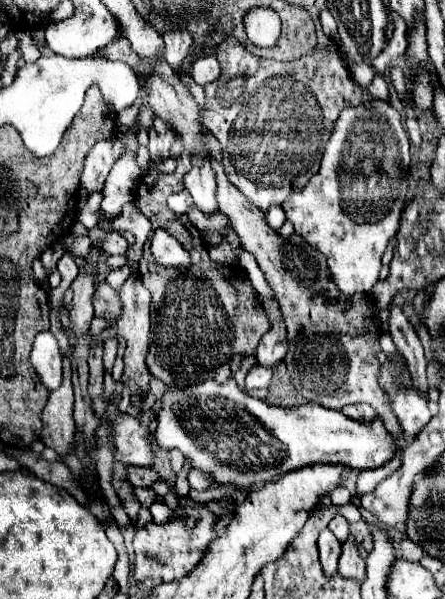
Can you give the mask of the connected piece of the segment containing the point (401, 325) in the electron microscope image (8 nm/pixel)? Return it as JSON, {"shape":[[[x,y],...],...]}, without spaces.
{"shape":[[[397,305],[391,307],[389,333],[391,333],[397,349],[403,353],[403,359],[409,367],[415,391],[419,391],[427,399],[429,385],[427,385],[427,377],[425,377],[427,359],[425,359],[425,353],[423,353],[423,345],[421,345],[421,341],[415,333],[415,329],[411,327],[411,323],[407,321],[407,317],[403,315],[403,311]]]}

